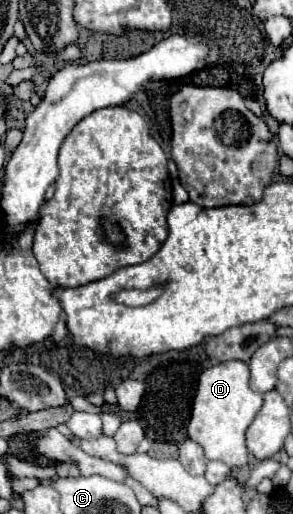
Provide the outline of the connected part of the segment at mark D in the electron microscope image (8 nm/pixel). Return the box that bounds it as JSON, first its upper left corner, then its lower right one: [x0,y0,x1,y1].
[187,359,263,467]

